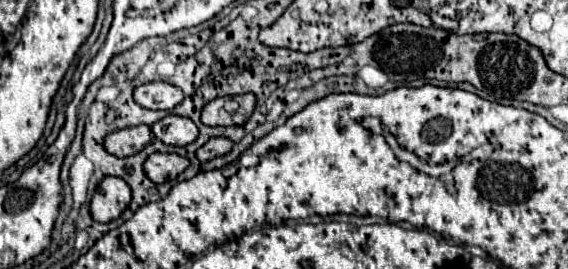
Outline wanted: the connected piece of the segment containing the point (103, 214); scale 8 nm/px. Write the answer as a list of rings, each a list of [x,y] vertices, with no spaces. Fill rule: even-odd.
[[[104,178],[100,190],[96,190],[92,196],[90,214],[96,222],[110,222],[126,210],[130,198],[130,186],[122,182],[122,178]]]

